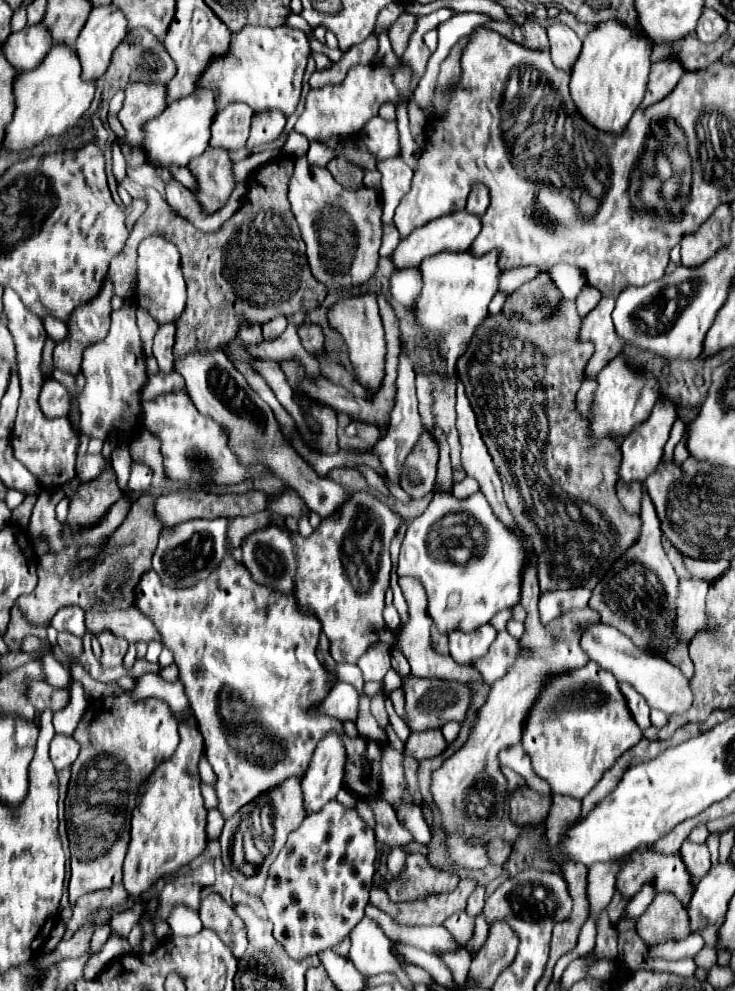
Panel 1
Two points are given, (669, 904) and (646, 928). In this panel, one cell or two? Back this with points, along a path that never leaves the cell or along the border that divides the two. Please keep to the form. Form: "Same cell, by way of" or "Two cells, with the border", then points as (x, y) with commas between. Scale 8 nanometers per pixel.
Same cell, by way of (658, 913)

